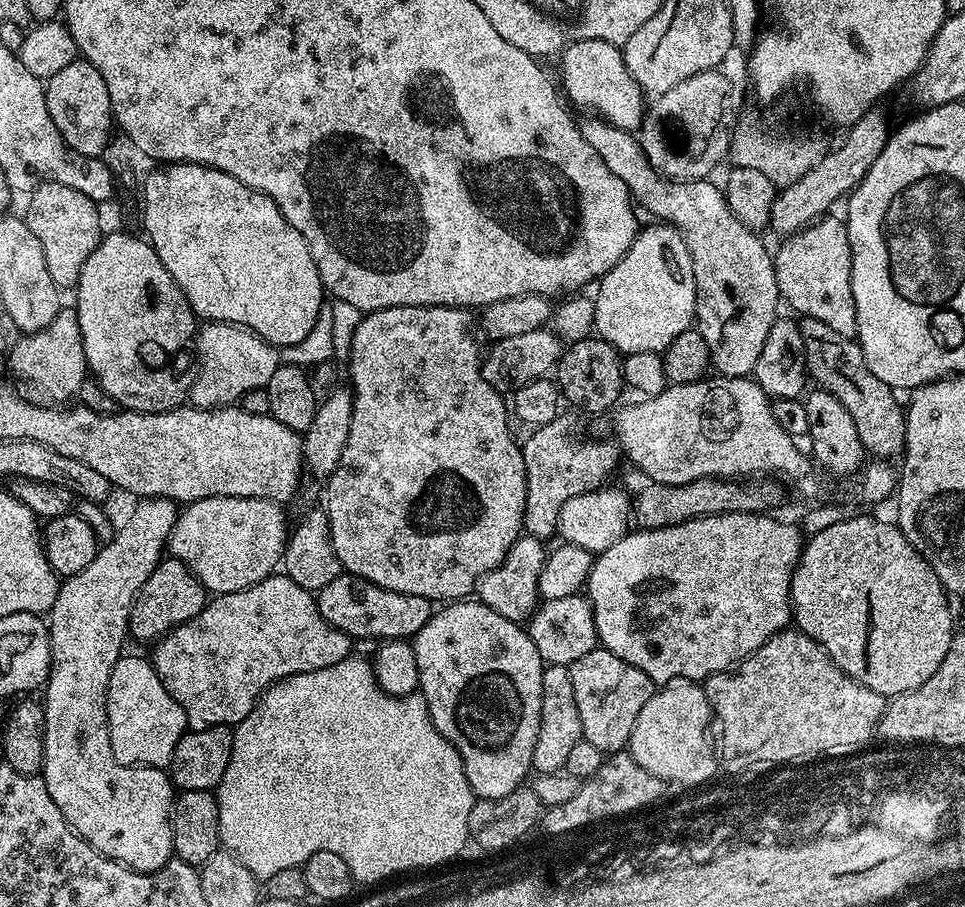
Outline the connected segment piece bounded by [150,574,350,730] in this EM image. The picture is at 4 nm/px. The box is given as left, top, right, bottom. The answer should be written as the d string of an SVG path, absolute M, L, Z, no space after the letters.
M273 574L246 590L213 595L197 616L190 618L184 624L175 625L167 636L162 636L155 641L156 653L151 653L150 659L156 668L158 678L162 678L162 686L166 686L166 690L170 690L170 694L174 698L174 702L178 702L178 706L182 706L182 710L188 719L188 728L191 730L206 730L210 726L222 726L223 724L235 726L240 724L242 718L246 718L246 714L250 714L250 710L256 708L256 703L260 701L260 695L277 680L285 680L287 676L302 674L310 670L322 670L334 662L347 660L350 655L348 644L350 644L350 637L342 630L330 626L326 622L326 618L322 618L322 614L316 605L316 597L309 589L298 586L298 582L291 580L287 574Z

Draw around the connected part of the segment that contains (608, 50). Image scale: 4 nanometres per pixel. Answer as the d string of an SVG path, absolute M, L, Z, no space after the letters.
M573 39L565 47L560 60L560 72L564 75L563 91L567 99L576 104L589 104L593 113L599 114L609 124L629 130L639 129L646 115L646 97L638 82L630 74L623 51L617 45L601 40Z

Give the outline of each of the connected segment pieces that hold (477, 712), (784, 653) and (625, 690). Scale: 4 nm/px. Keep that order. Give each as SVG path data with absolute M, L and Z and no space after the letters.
M461 598L455 602L448 602L441 610L433 611L432 617L411 637L410 643L414 650L414 662L418 662L419 695L423 696L432 725L439 730L442 738L446 738L458 750L462 758L462 766L466 770L466 782L470 782L473 797L481 800L506 798L506 794L515 792L525 783L524 775L533 771L532 759L534 758L534 742L538 742L538 726L540 725L540 711L542 710L542 674L546 667L544 659L538 654L538 646L528 636L527 631L517 621L507 620L490 606L480 603L476 598Z
M785 630L776 636L771 636L762 647L754 654L739 661L727 672L716 672L702 684L704 692L708 695L708 704L712 707L712 715L715 723L720 723L720 748L718 744L718 756L732 772L756 772L759 768L776 770L781 766L795 766L801 762L816 762L821 758L843 758L857 750L863 749L869 743L873 735L877 735L880 719L886 707L886 697L870 690L865 684L860 683L855 676L848 676L826 654L824 647L817 640L812 640L799 630Z
M599 646L590 650L590 654L582 654L578 662L571 664L568 673L570 682L574 682L574 702L578 702L578 718L582 718L584 739L594 742L594 746L598 746L598 750L606 754L627 749L628 739L634 730L634 722L638 722L642 706L646 706L646 702L650 702L652 697L654 691L652 680L646 678L646 674L642 674L638 666L630 666L630 662L618 658L618 654L610 654L610 650Z

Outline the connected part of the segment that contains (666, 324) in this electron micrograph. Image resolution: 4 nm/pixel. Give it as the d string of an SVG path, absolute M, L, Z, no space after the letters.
M653 223L653 228L643 227L636 235L636 240L630 246L630 250L617 262L605 276L599 277L600 289L594 292L596 301L596 322L594 332L599 339L605 340L610 346L614 346L617 352L627 354L629 352L658 352L663 353L666 348L684 331L693 327L696 319L696 279L694 278L694 266L690 262L690 250L686 242L680 237L675 228L663 223Z

